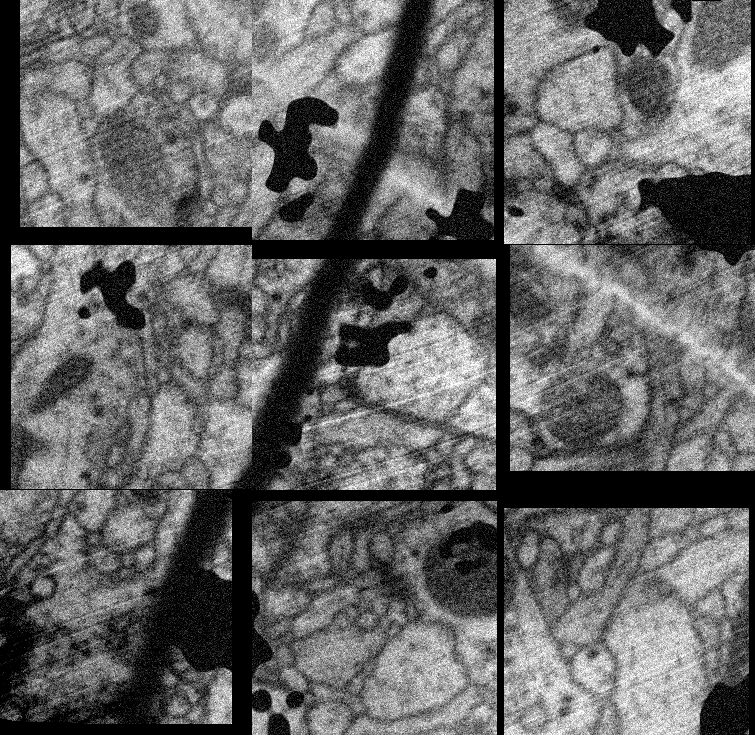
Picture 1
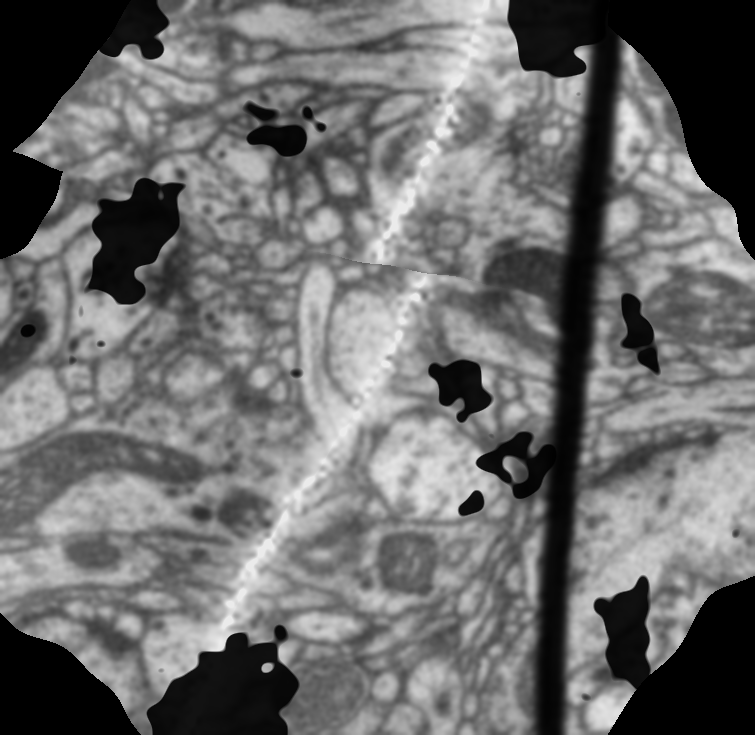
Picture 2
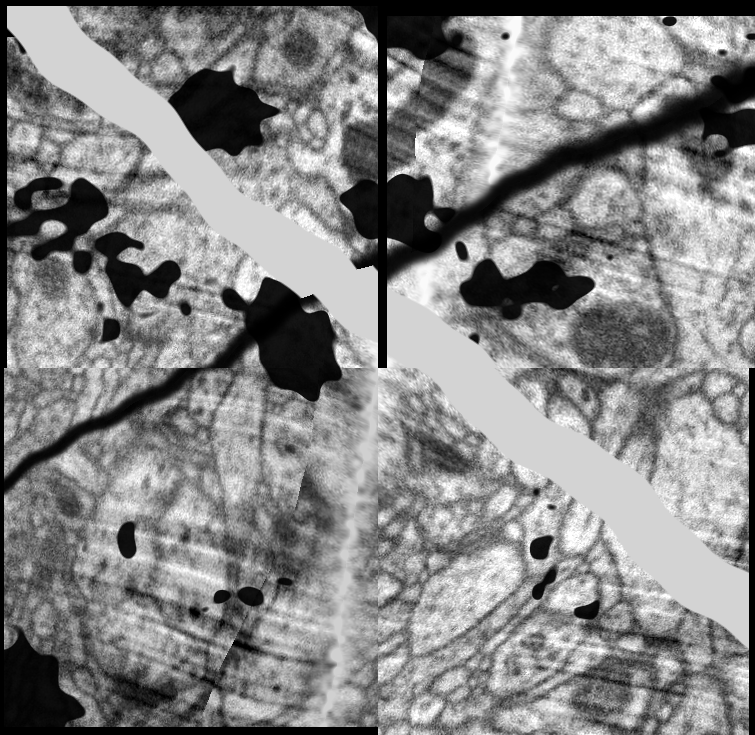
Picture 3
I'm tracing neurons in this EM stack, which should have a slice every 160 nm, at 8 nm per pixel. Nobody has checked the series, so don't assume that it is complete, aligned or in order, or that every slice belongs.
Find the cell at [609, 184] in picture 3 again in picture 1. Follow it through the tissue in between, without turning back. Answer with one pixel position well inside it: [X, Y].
[590, 327]

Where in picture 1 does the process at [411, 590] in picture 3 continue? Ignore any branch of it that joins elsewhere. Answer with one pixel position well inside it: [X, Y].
[331, 657]

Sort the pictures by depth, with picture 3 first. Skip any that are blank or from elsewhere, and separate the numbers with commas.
3, 1, 2

